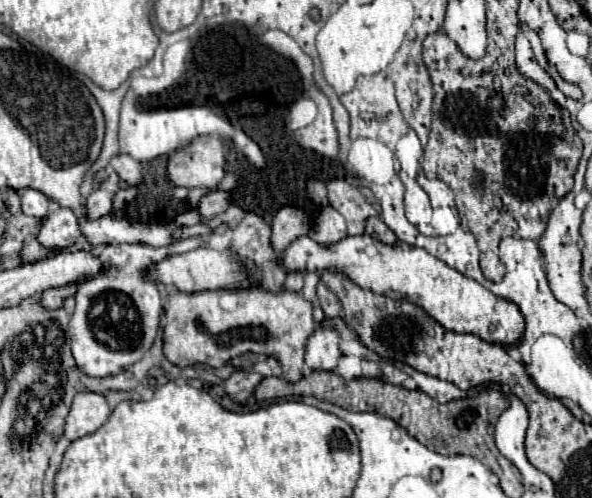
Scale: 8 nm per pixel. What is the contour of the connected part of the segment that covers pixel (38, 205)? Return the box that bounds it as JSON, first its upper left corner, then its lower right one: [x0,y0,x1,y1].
[22,189,48,219]

